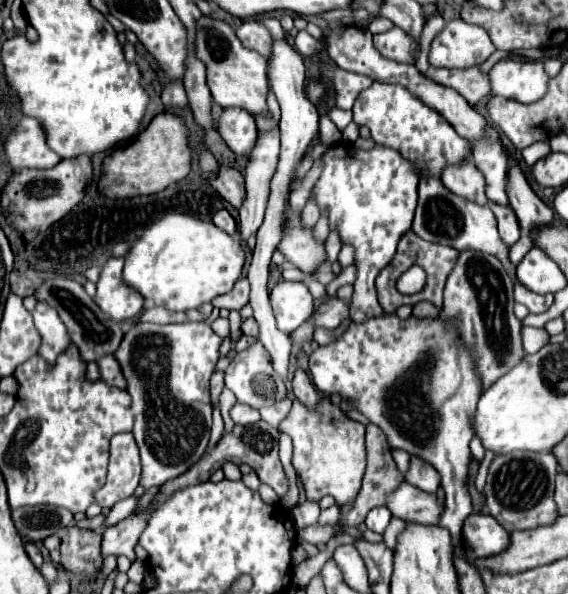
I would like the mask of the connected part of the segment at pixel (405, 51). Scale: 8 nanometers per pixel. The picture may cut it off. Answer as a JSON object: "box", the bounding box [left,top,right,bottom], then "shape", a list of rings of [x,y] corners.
{"box":[374,27,414,63],"shape":[[[392,27],[386,33],[374,35],[374,47],[380,51],[382,57],[392,59],[396,63],[414,63],[412,41],[398,27]]]}

